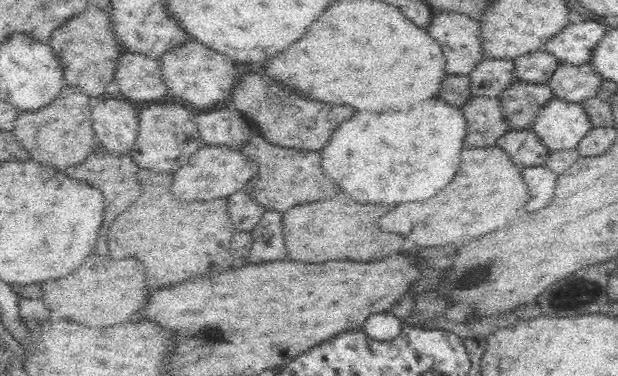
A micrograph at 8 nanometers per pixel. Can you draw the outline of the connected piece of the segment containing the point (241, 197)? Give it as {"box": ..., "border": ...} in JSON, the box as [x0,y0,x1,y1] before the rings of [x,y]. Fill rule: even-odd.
{"box":[227,190,263,233],"border":[[[244,190],[237,191],[227,198],[227,213],[235,231],[251,233],[263,217],[263,208],[257,206]]]}

